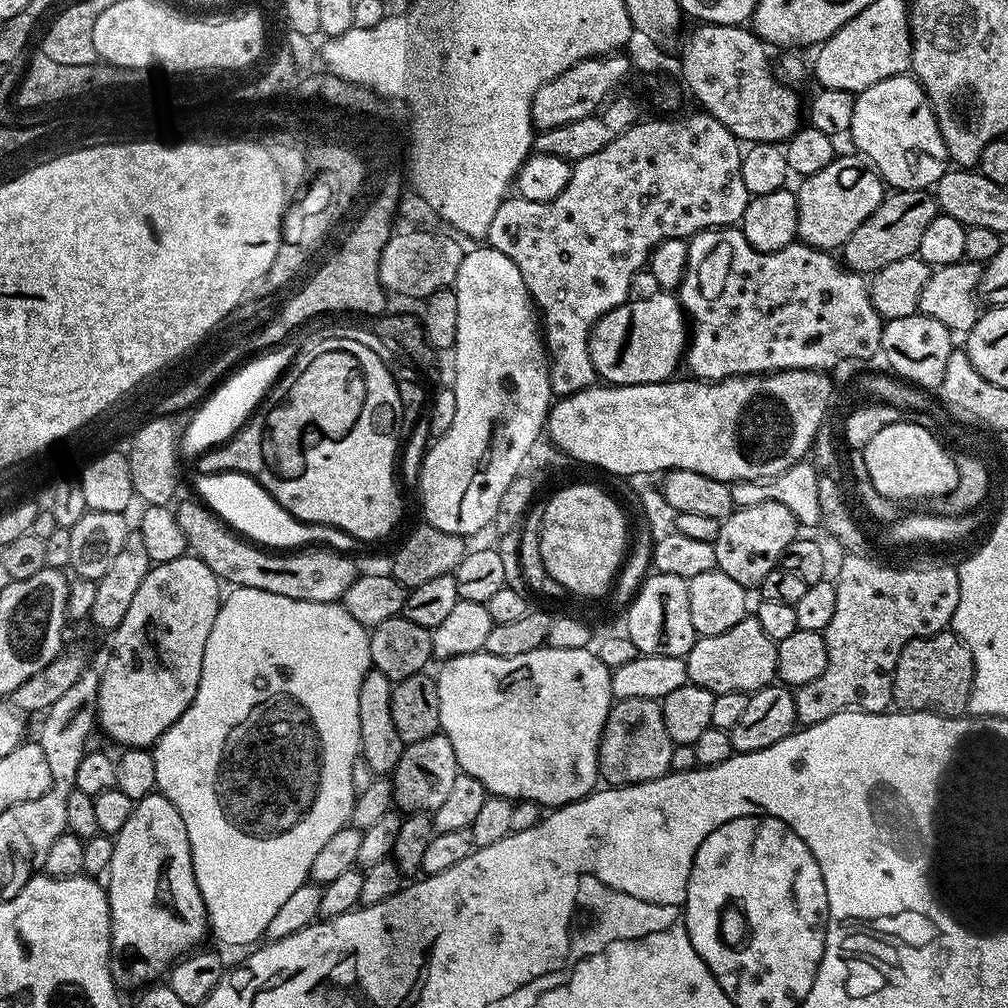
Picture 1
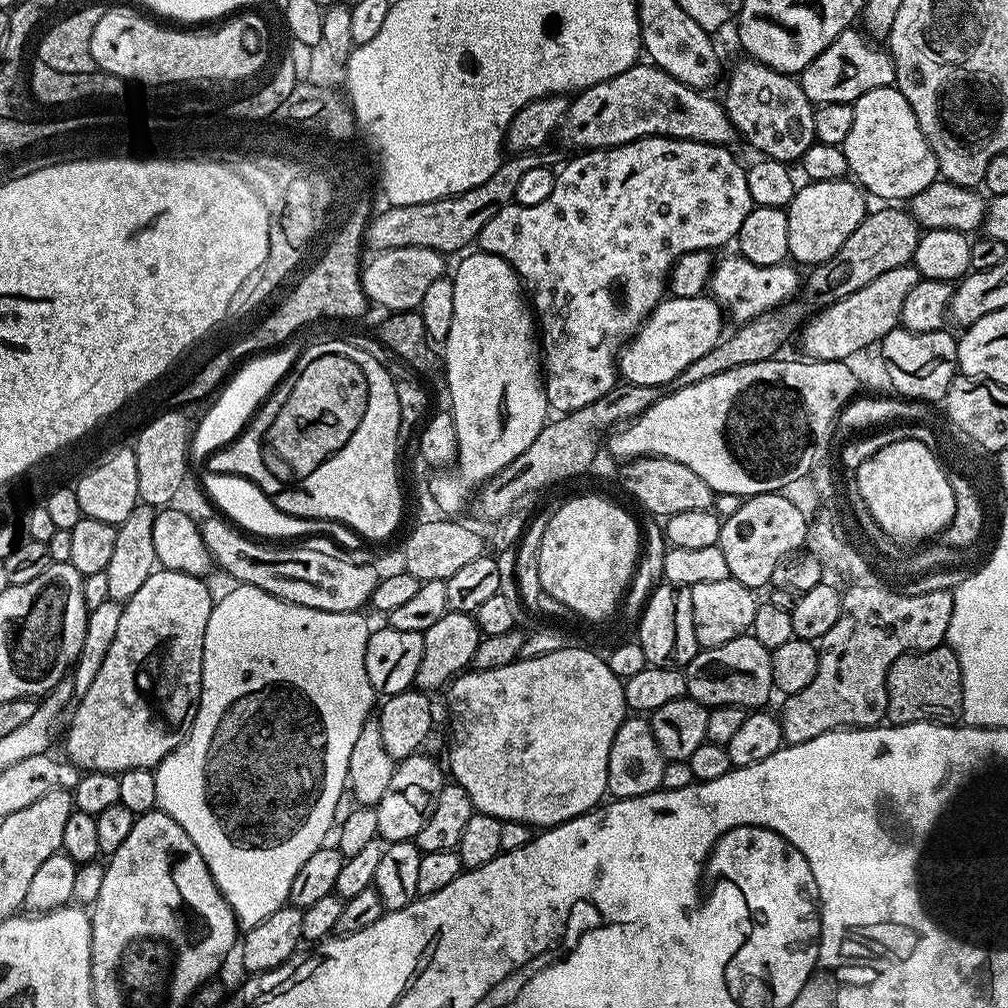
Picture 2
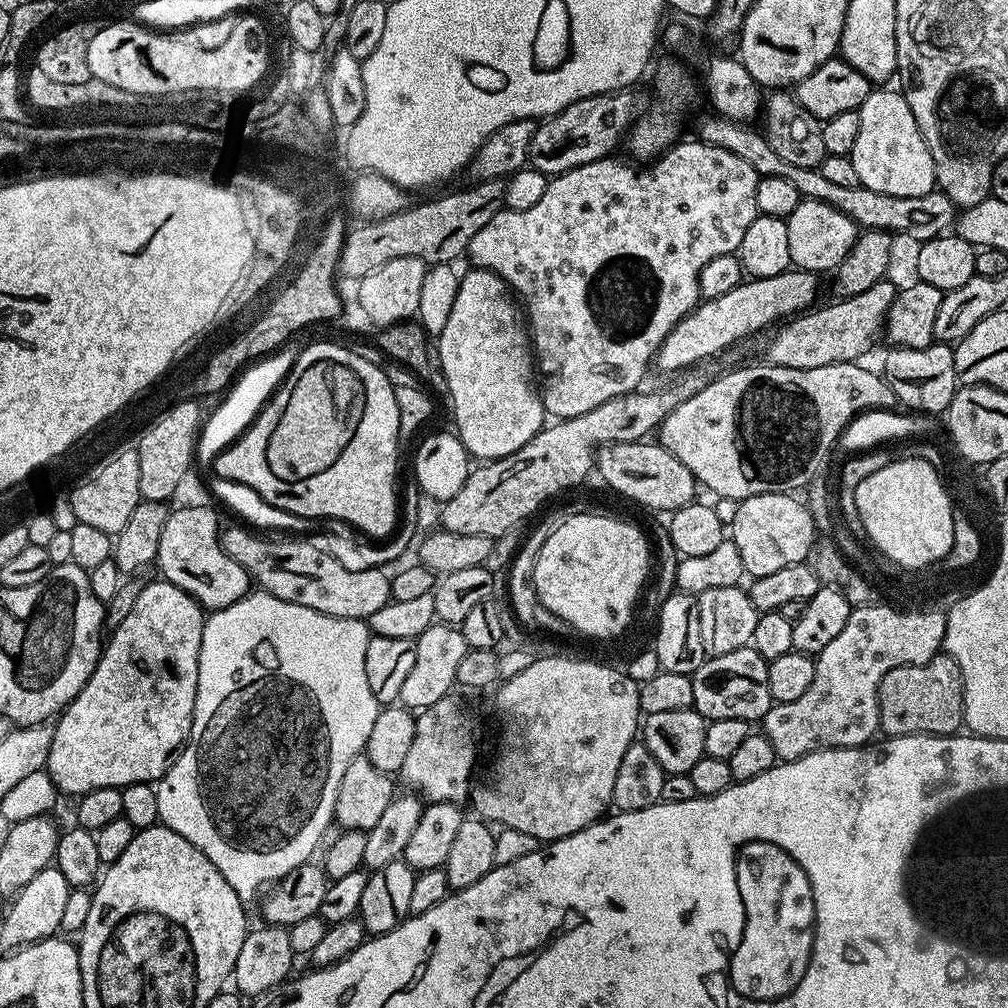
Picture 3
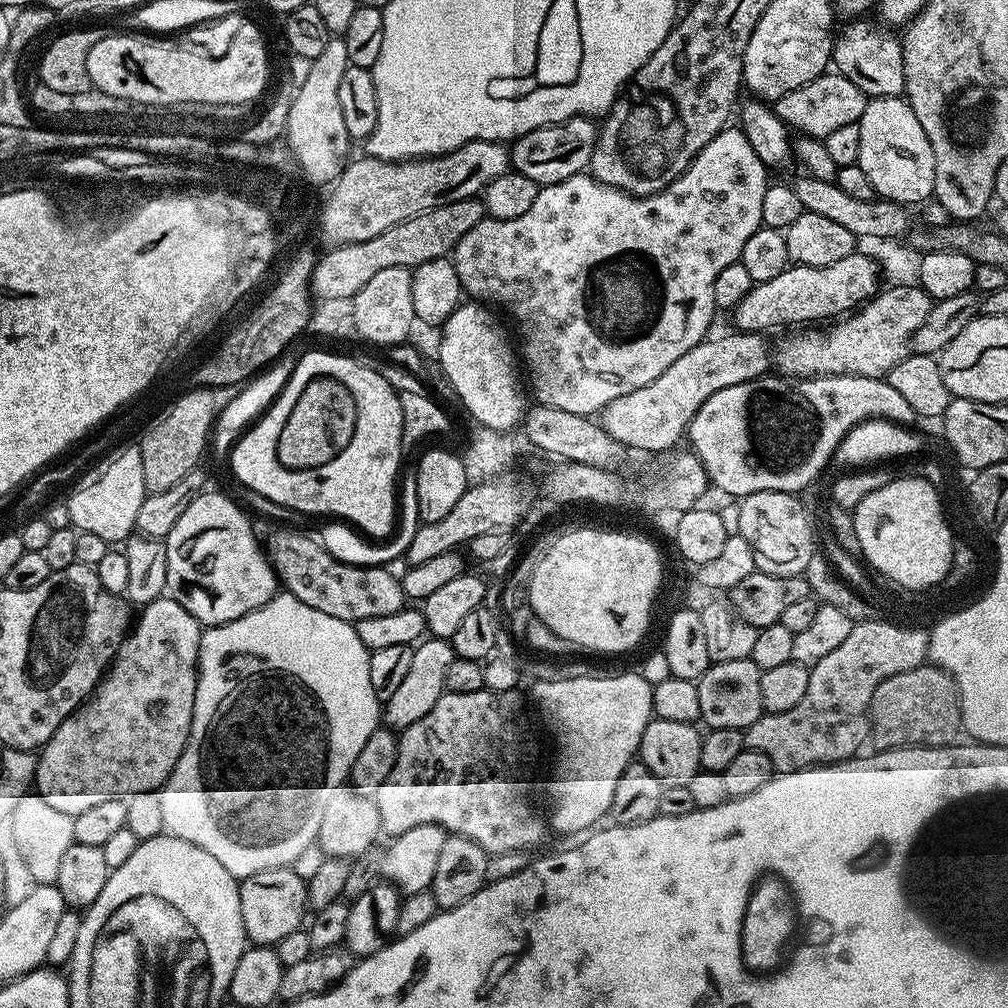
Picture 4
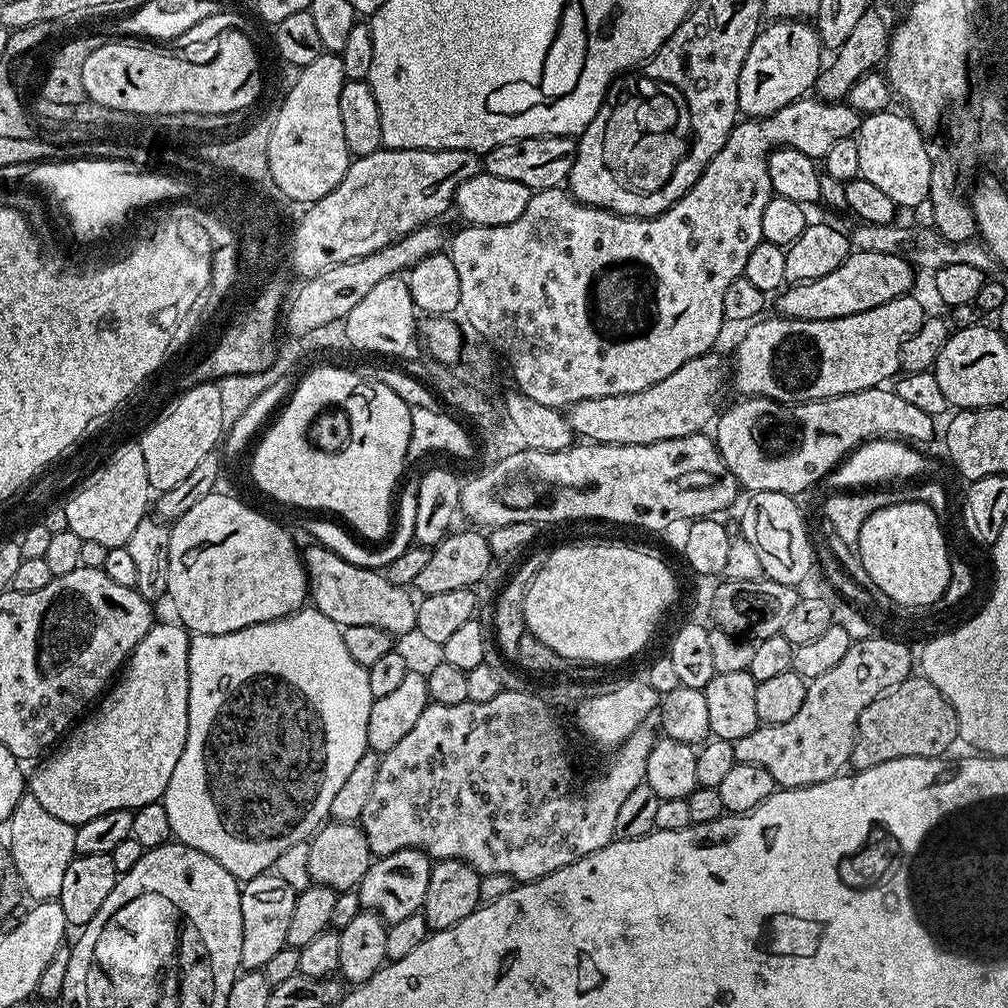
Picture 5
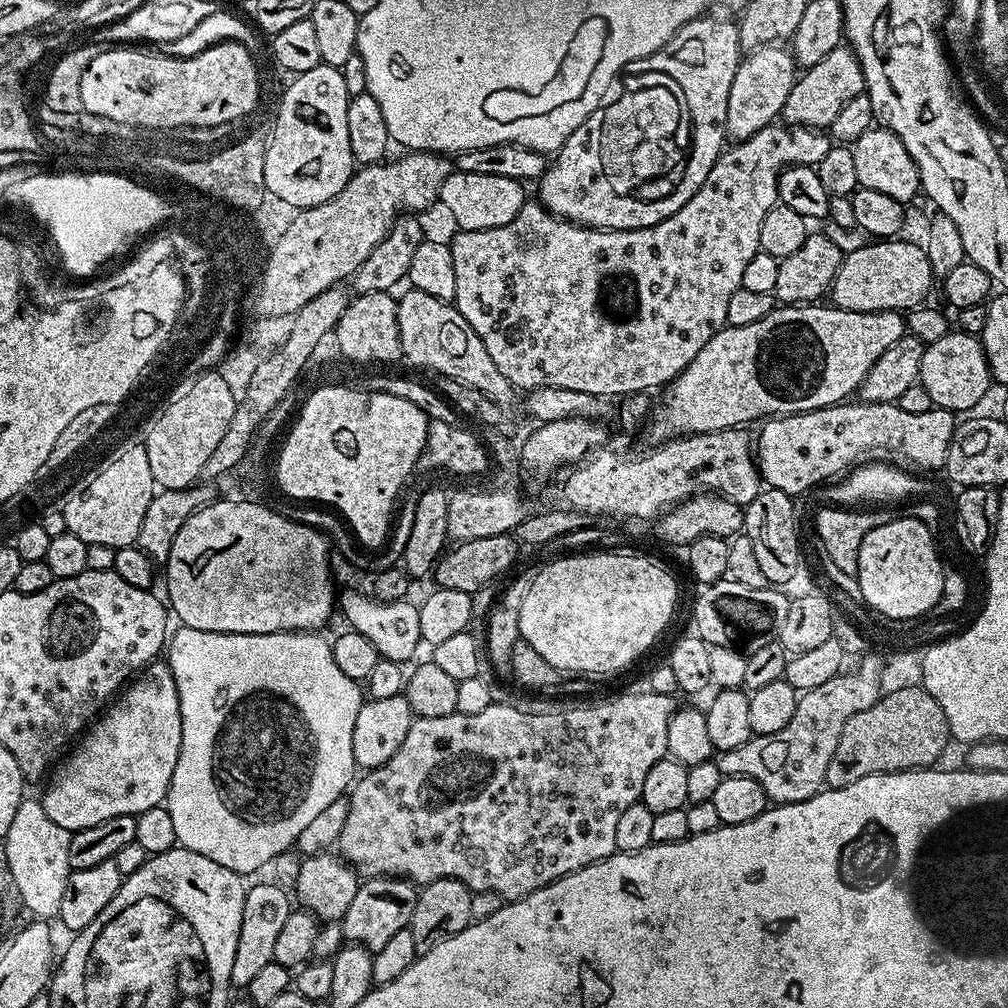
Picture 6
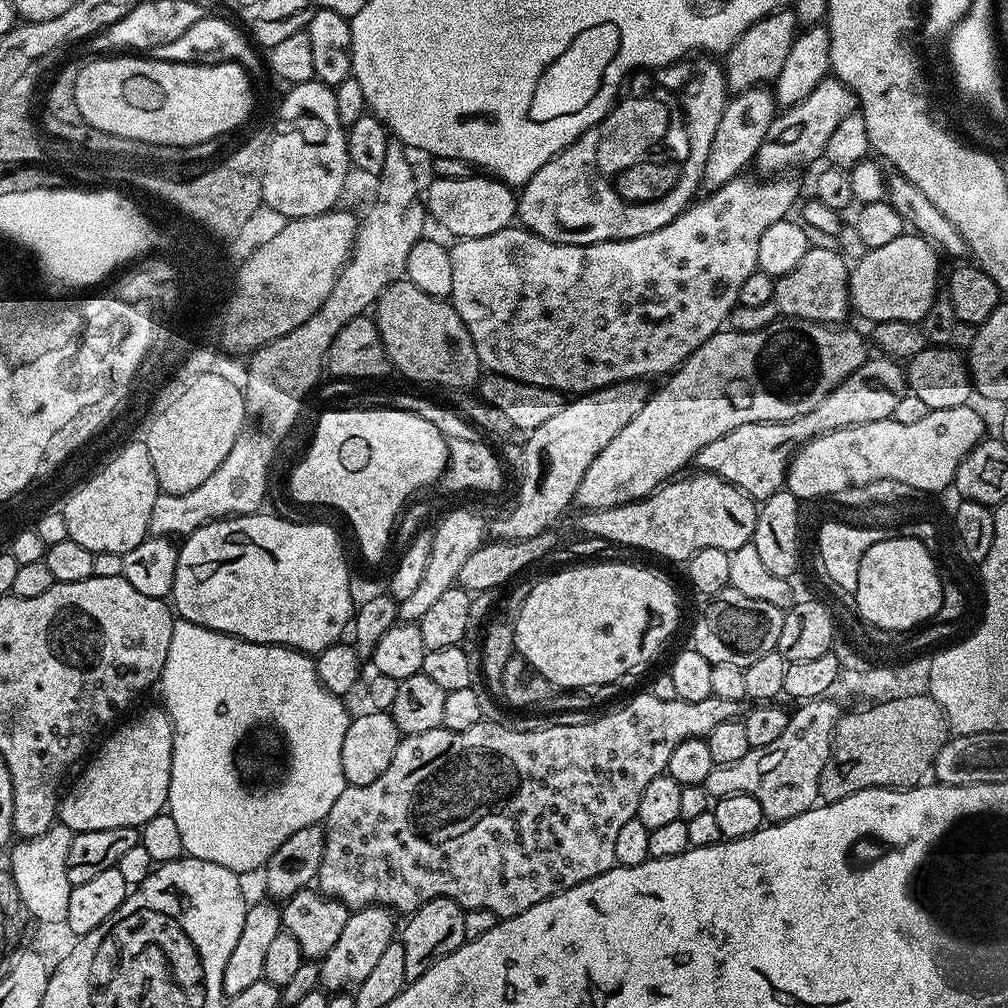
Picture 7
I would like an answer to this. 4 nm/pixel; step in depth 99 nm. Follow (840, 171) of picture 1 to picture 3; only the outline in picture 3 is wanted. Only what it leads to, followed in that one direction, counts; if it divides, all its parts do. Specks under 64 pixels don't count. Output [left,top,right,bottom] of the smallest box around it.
[786,198,858,274]

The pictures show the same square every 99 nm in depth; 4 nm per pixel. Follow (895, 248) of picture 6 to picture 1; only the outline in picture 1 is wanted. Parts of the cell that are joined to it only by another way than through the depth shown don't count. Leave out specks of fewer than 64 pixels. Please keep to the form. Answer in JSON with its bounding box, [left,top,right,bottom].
[588,290,690,386]

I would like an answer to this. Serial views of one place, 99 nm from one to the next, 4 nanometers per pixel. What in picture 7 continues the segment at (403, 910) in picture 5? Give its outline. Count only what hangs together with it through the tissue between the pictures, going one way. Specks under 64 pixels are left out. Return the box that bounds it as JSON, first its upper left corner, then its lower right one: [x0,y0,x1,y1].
[319,906,398,994]

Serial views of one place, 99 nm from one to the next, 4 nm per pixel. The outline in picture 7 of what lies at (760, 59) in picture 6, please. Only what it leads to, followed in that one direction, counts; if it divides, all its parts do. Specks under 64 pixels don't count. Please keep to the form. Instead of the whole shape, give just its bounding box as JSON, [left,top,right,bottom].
[702,86,777,189]

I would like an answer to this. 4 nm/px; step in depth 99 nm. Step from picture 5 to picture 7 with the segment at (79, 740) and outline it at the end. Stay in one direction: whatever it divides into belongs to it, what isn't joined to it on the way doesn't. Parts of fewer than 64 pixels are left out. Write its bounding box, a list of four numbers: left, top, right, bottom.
[58,706,172,834]

